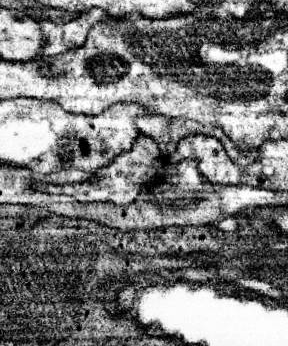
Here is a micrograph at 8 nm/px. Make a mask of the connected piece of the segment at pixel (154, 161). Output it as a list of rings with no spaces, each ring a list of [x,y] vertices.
[[[138,135],[136,143],[132,145],[130,151],[124,155],[118,155],[108,163],[108,167],[100,167],[100,171],[94,173],[94,181],[84,181],[84,183],[72,183],[72,185],[34,185],[36,189],[42,187],[42,191],[48,193],[64,193],[72,195],[80,203],[98,203],[98,201],[112,201],[116,205],[128,205],[136,199],[136,195],[142,191],[144,183],[148,183],[158,169],[164,165],[164,157],[160,155],[160,149],[156,147],[154,139],[148,139],[148,135]]]

